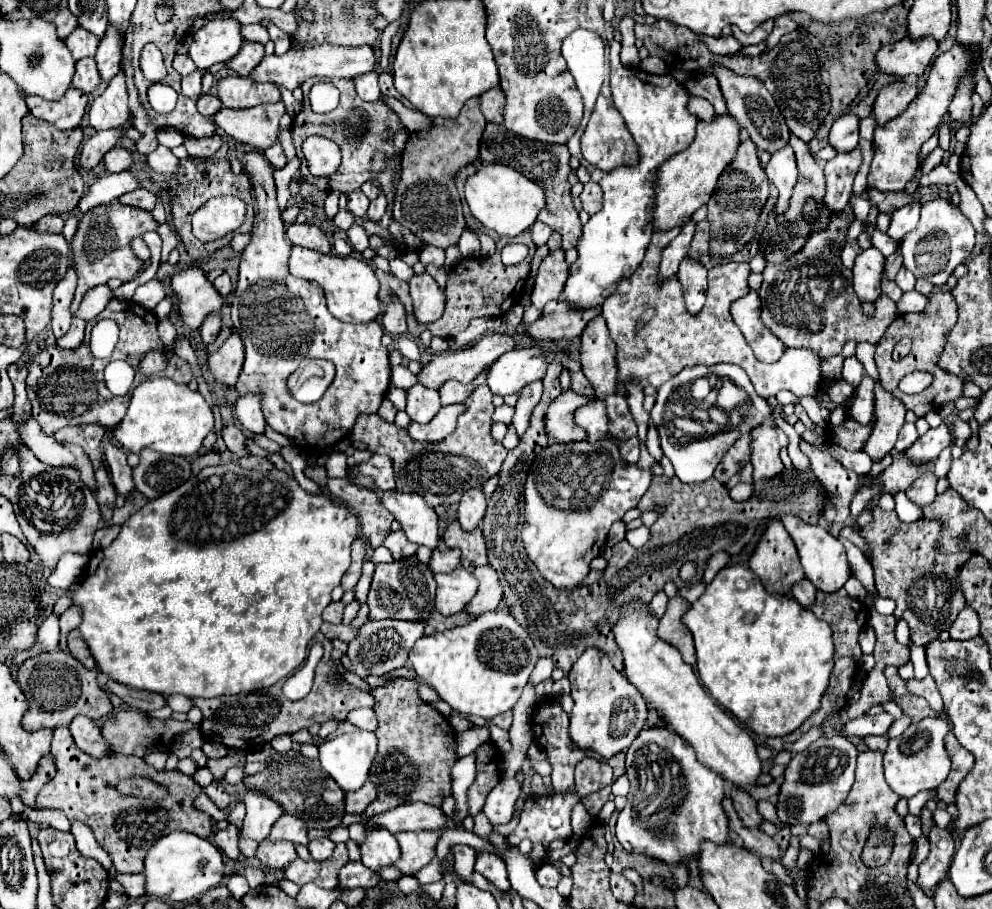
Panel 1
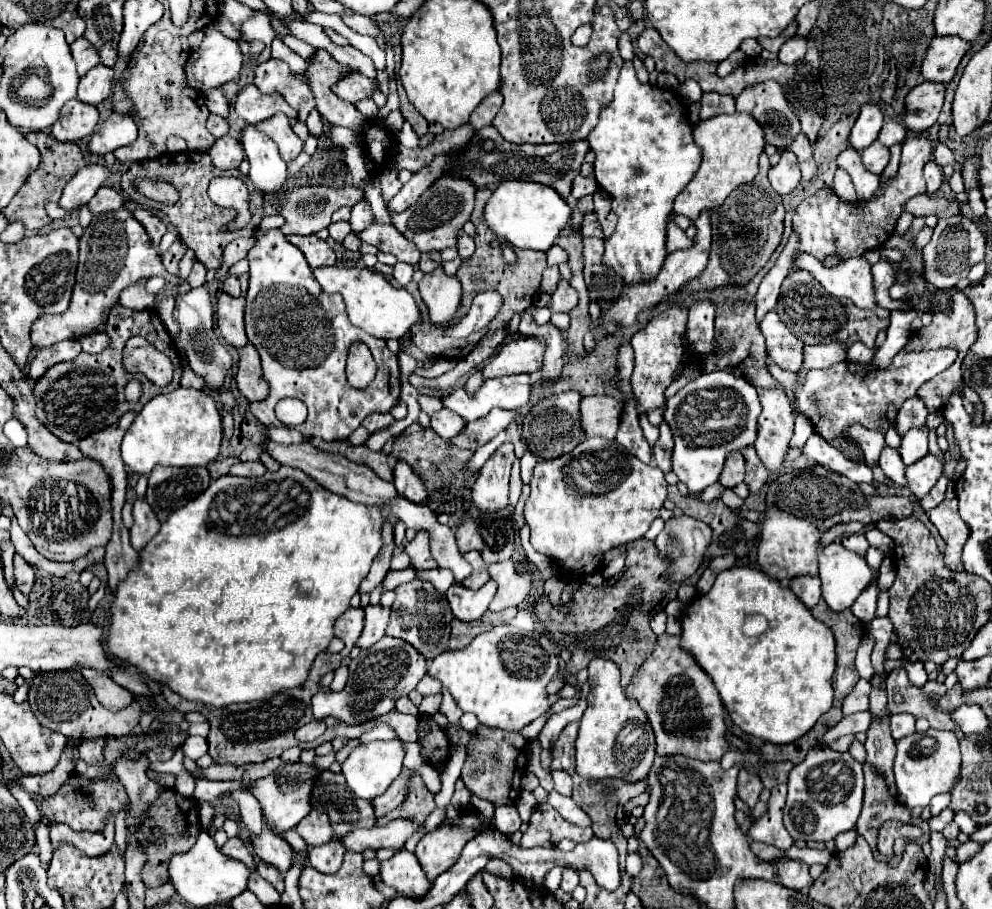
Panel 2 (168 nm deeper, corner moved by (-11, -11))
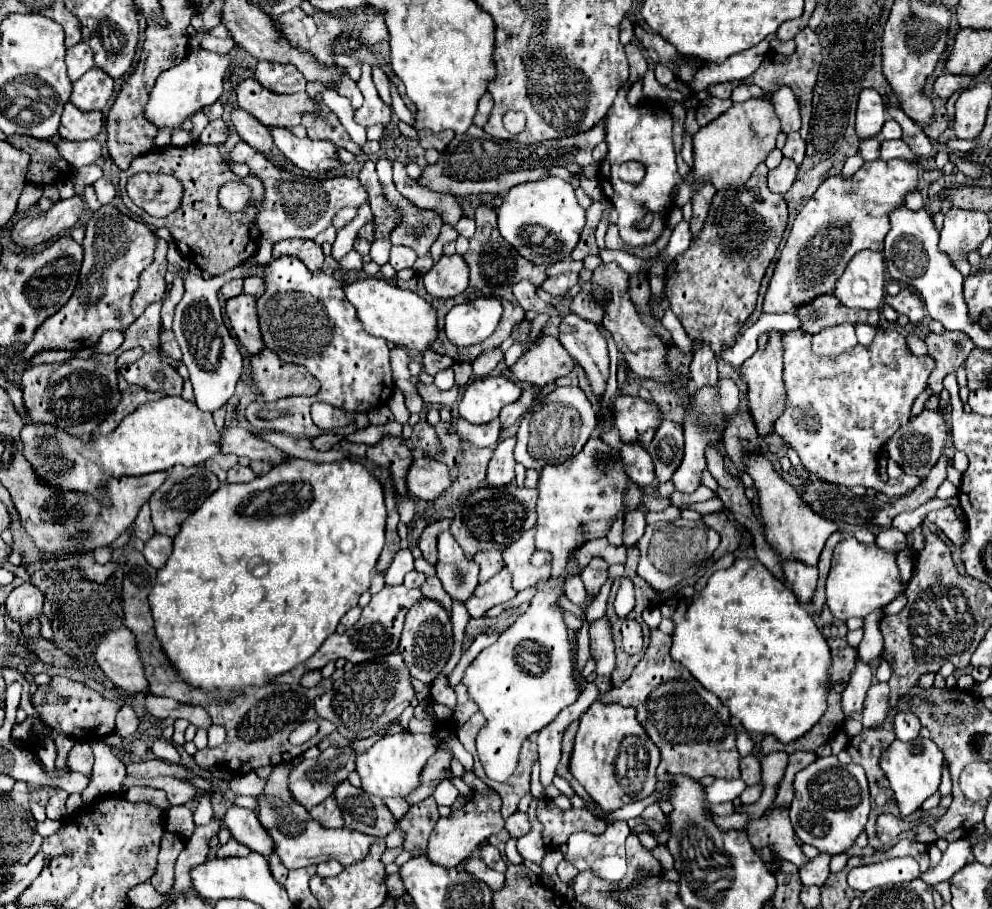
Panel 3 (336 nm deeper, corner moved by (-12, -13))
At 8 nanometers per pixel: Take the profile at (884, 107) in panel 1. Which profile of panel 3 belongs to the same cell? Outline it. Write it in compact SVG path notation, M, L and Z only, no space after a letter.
M946 73L946 75L940 75L934 83L934 93L938 97L944 97L948 99L954 91L962 91L962 89L968 89L972 85L972 79L970 75L952 75L952 73Z

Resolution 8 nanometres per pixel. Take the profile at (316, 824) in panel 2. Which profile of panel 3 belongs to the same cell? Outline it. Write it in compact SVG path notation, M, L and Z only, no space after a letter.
M330 795L328 799L324 799L324 803L318 803L316 807L312 807L310 815L314 819L320 819L320 823L324 823L324 827L344 827L342 811L336 805L334 795Z

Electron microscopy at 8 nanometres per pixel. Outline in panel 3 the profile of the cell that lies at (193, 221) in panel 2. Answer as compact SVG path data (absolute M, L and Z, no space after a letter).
M192 141L192 143L184 145L184 147L168 145L168 147L152 149L146 155L138 155L130 163L130 169L120 173L120 195L122 195L122 201L128 199L126 189L124 189L126 187L126 179L130 175L138 173L138 171L144 171L144 169L156 169L160 173L174 175L182 183L184 195L182 195L180 207L176 211L172 211L168 217L154 219L154 217L150 217L146 211L142 211L136 205L134 205L134 209L130 209L132 213L142 217L144 223L148 223L152 227L168 227L172 237L174 237L174 241L176 241L176 247L178 247L180 255L186 261L196 263L202 271L210 273L212 277L214 275L222 275L228 269L238 267L238 265L242 265L246 261L246 247L252 249L252 245L256 245L254 239L252 239L252 233L260 235L258 229L256 229L256 211L258 209L250 203L244 211L230 213L218 203L218 189L224 183L228 183L228 181L242 181L246 185L250 185L252 201L260 201L262 193L264 193L264 187L262 187L260 179L256 179L254 175L248 175L248 177L240 179L238 175L234 175L230 171L228 163L222 159L222 155L220 155L216 145L202 145L198 141Z

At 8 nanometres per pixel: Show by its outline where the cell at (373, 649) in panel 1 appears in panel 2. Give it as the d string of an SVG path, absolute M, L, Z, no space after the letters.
M383 637L369 649L361 649L359 657L355 657L349 665L349 681L339 693L317 693L313 695L313 717L323 719L333 715L347 723L363 723L375 719L395 707L395 701L423 679L427 671L425 657L407 641L395 637Z

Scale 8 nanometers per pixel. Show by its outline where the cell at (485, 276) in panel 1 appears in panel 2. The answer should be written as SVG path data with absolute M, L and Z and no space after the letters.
M483 187L483 189L477 189L477 199L475 199L475 209L473 209L473 225L477 229L475 233L475 253L469 261L465 261L459 271L457 271L457 279L461 281L463 285L463 301L461 301L461 307L459 307L459 313L457 313L457 319L455 321L461 321L461 317L469 311L471 303L473 303L473 297L483 293L483 291L497 291L501 297L503 297L503 305L499 309L499 313L495 315L495 319L487 325L487 329L503 329L509 325L511 317L515 313L521 313L523 309L527 309L529 305L533 305L535 301L535 293L539 289L539 283L541 283L541 273L543 269L547 267L547 261L545 261L545 253L543 251L515 251L519 261L515 267L509 267L503 259L503 253L501 253L501 247L491 247L491 241L495 239L491 235L491 231L487 229L485 221L483 221L483 205L487 203L487 199L491 197L491 189L489 187Z

